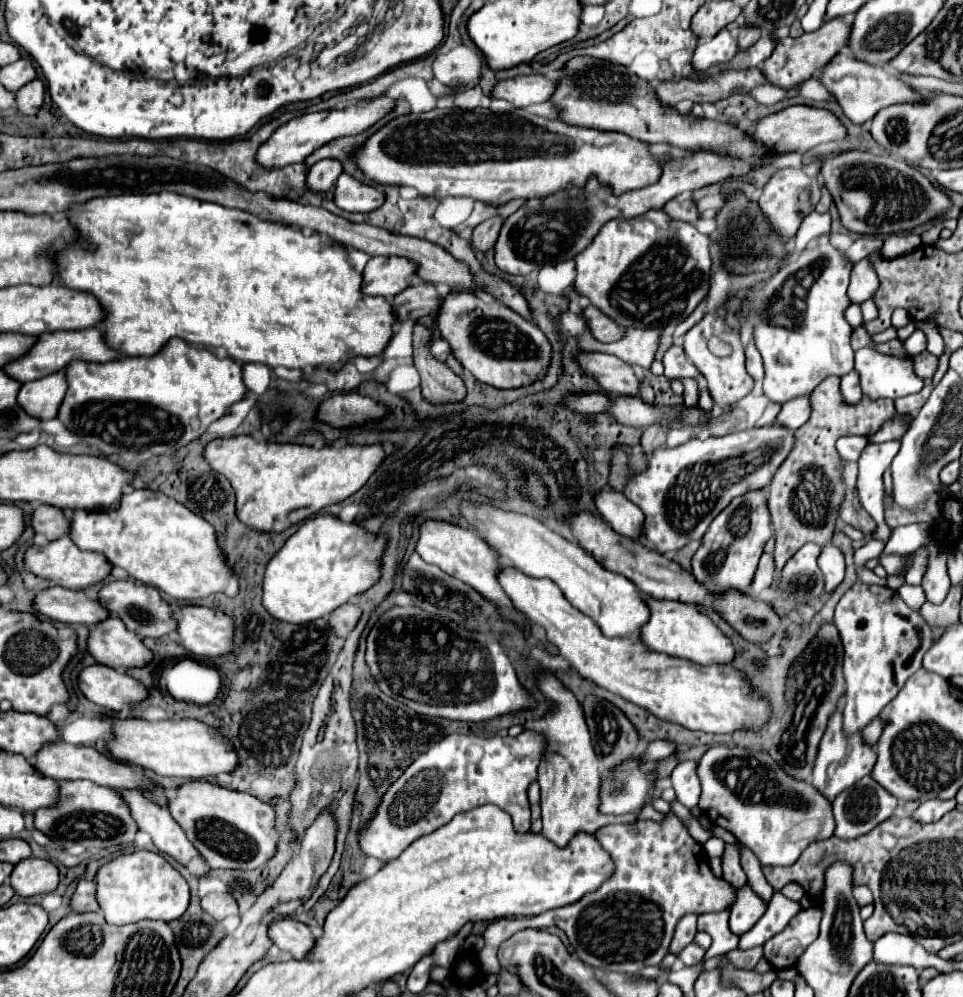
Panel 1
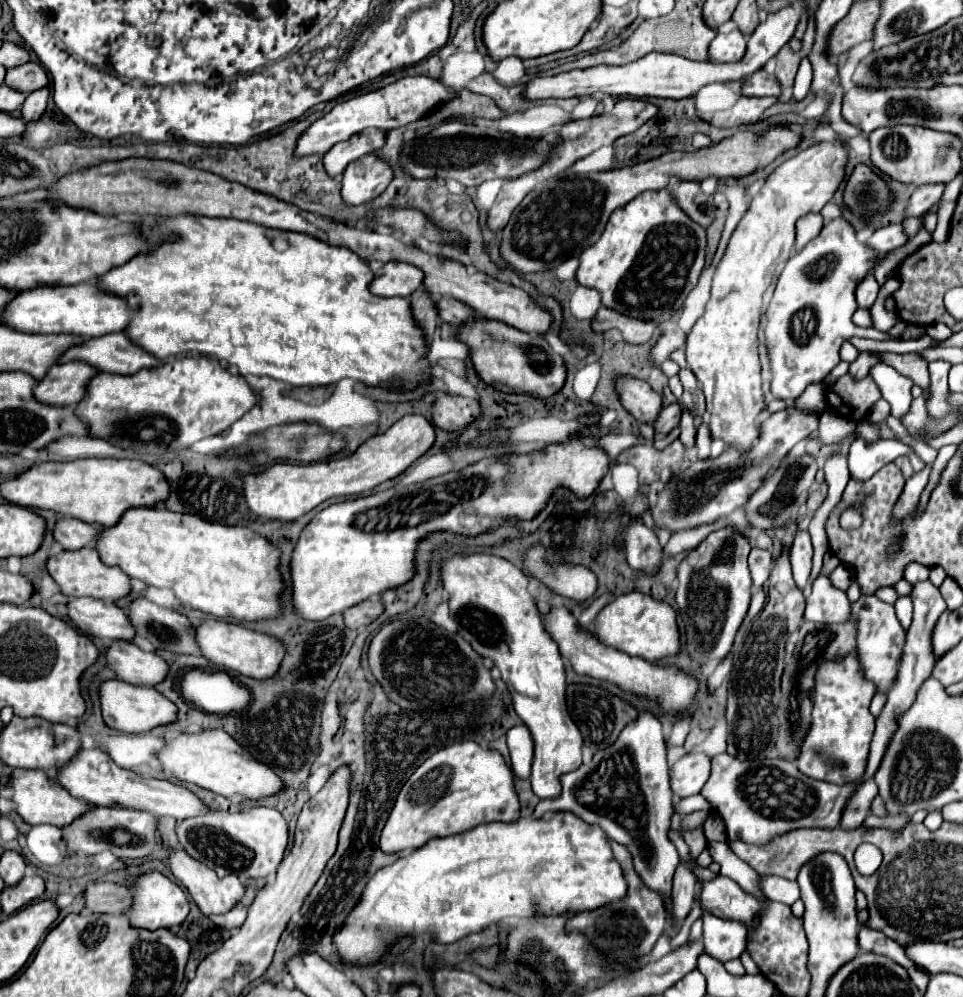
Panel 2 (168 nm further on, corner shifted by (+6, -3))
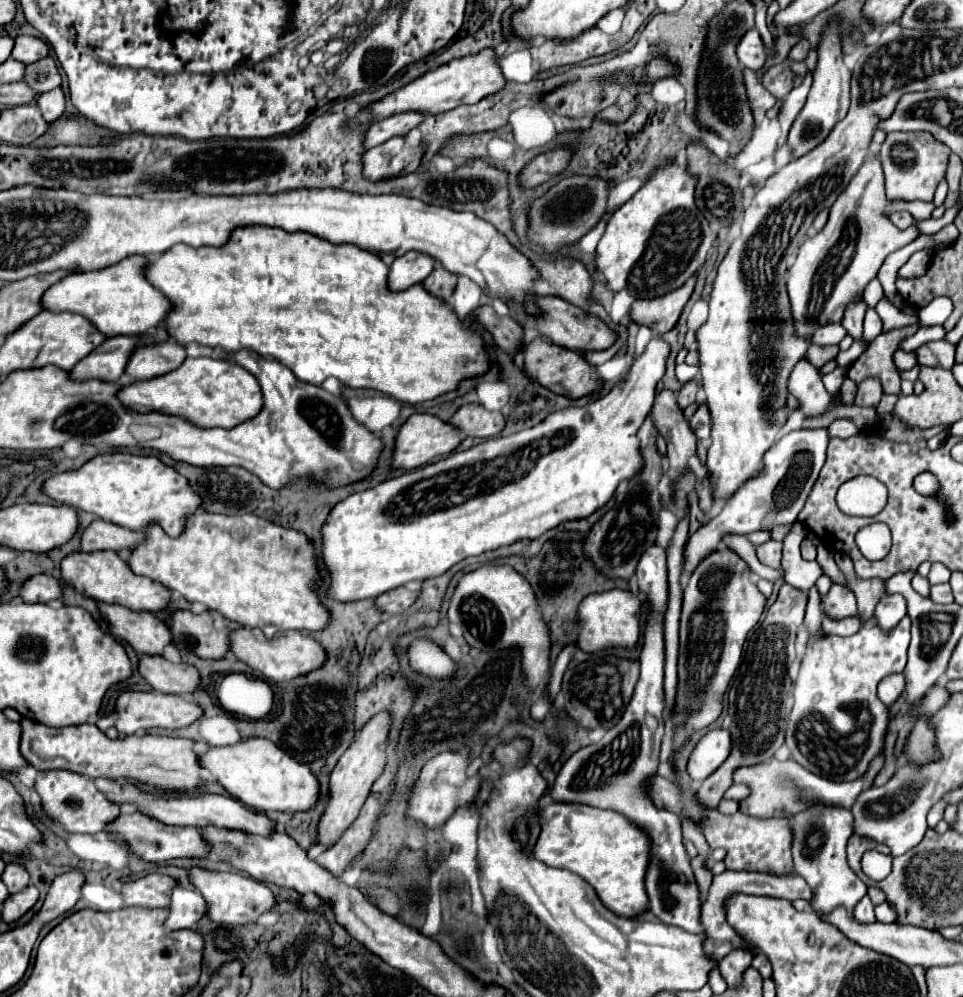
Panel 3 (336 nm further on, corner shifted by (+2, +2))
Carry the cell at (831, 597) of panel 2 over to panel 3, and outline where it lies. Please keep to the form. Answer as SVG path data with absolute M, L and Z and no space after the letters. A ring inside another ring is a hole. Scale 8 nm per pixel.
M824 616L824 632L826 634L836 634L836 636L854 636L862 628L858 618L844 618L844 620L830 620Z

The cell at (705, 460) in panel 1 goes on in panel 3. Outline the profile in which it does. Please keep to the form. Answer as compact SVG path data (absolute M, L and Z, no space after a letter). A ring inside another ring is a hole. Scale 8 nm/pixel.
M804 358L794 366L788 380L788 390L800 400L804 416L822 414L832 402L832 396L826 392L822 384L820 368L816 368L814 364L808 364L808 360Z

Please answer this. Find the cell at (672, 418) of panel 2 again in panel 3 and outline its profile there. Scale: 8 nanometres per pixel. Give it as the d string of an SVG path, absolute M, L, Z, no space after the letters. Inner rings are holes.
M690 380L690 382L682 384L682 390L678 392L678 404L680 404L682 410L688 408L688 406L696 400L696 392L698 392L698 390L700 390L700 388L698 388L698 382L696 382L696 380Z

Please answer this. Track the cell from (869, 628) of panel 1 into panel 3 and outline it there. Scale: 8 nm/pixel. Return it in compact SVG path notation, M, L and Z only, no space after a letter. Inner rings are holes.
M886 594L878 602L874 616L878 618L878 628L882 628L884 632L890 632L906 616L906 600L904 600L904 596Z

